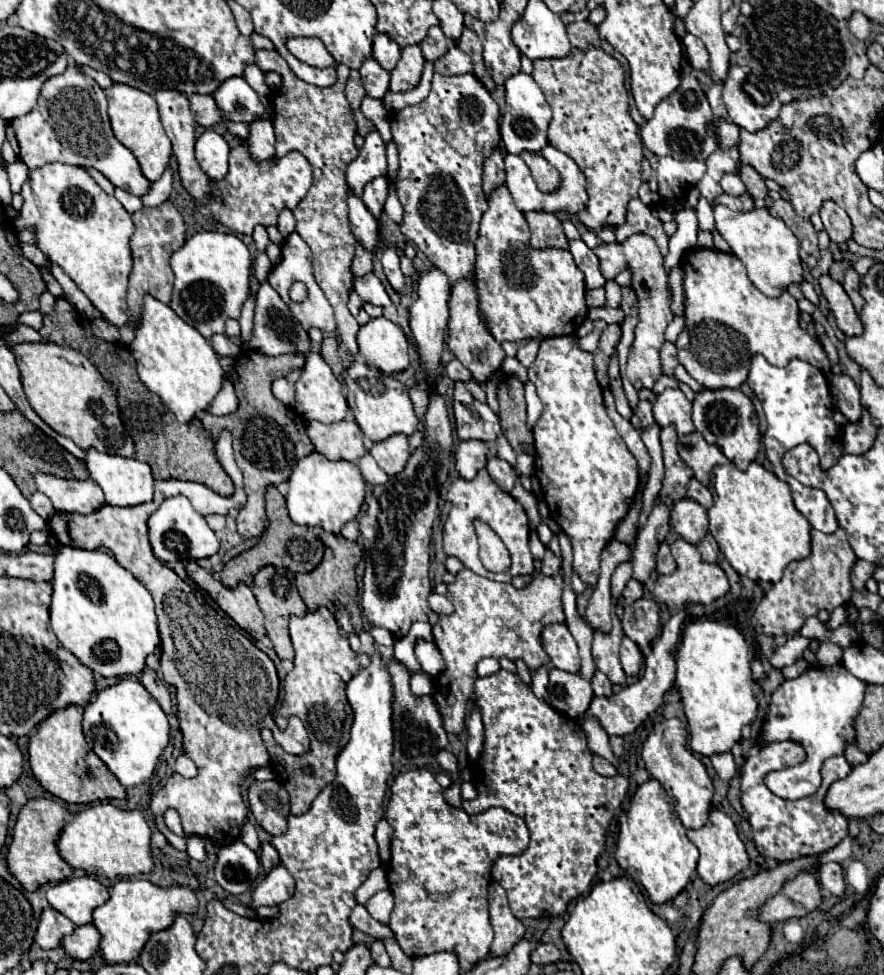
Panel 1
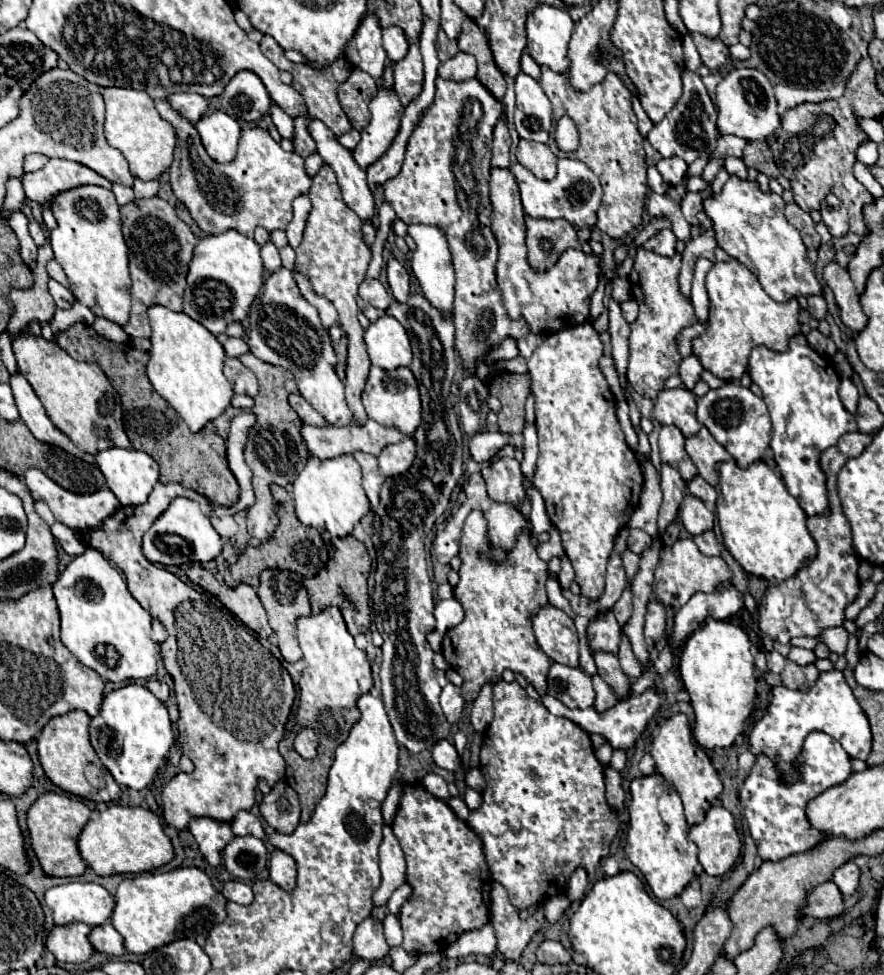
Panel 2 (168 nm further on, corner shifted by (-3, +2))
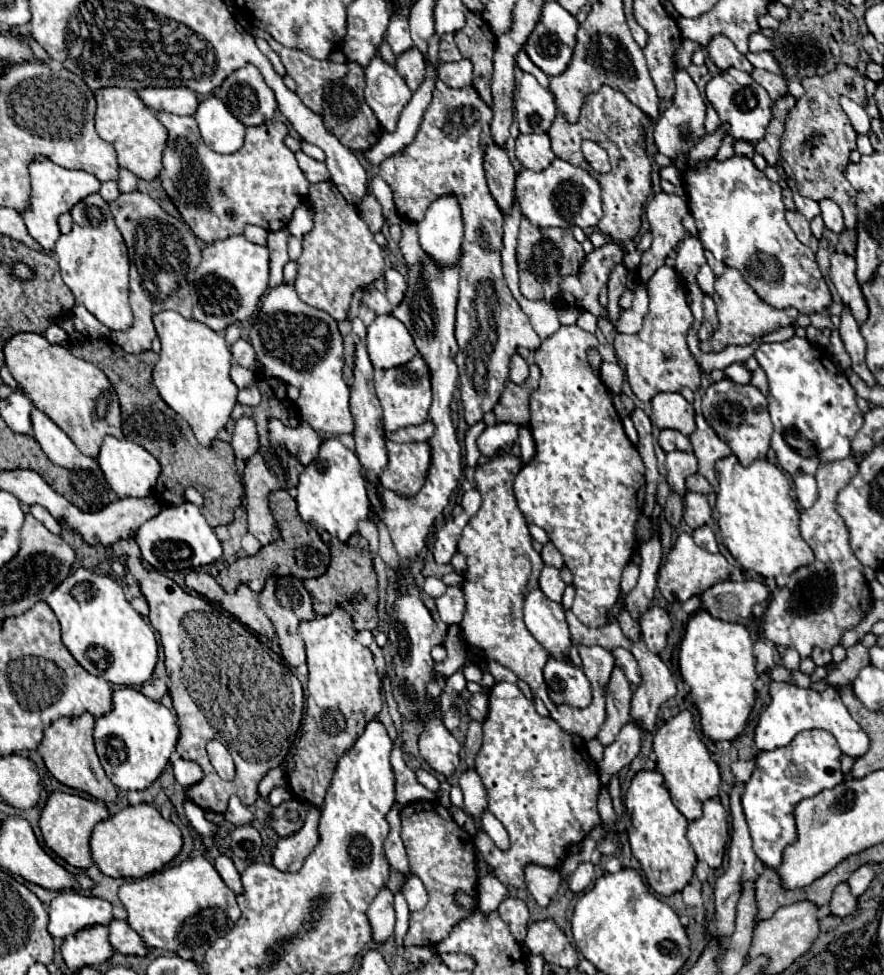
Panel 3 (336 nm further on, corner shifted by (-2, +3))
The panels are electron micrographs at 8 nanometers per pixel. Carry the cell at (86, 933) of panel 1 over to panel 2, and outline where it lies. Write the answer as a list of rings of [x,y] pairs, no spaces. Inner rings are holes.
[[[106,922],[106,924],[100,924],[98,928],[94,928],[90,932],[90,942],[94,944],[94,948],[98,952],[104,952],[104,954],[112,954],[112,956],[122,956],[126,950],[124,950],[124,940],[122,936],[118,934],[118,930]]]

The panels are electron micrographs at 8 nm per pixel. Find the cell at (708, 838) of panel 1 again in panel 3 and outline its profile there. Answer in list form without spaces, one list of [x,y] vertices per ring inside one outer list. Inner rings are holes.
[[[717,799],[703,803],[703,817],[689,823],[687,839],[699,861],[705,861],[711,869],[721,867],[729,839],[729,813]]]

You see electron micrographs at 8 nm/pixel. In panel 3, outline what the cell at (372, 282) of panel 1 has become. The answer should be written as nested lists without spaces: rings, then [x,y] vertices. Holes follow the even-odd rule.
[[[365,289],[365,293],[363,293],[363,303],[369,307],[369,309],[373,309],[377,315],[389,315],[391,313],[391,309],[393,309],[393,305],[387,301],[387,297],[383,295],[383,293],[379,293],[377,289]]]

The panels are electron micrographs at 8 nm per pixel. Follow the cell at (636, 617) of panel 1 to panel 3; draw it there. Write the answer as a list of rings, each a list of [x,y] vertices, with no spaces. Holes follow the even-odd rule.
[[[651,607],[639,619],[639,623],[641,623],[641,633],[643,633],[647,647],[653,653],[661,653],[667,643],[667,631],[671,629],[671,621],[669,621],[667,611],[661,607]]]

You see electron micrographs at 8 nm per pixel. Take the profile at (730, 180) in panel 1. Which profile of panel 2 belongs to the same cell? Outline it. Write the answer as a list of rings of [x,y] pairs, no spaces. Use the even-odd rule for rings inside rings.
[[[728,156],[726,162],[724,162],[724,168],[728,170],[728,174],[736,174],[738,178],[746,178],[748,176],[748,168],[746,168],[746,164],[744,164],[742,158]]]

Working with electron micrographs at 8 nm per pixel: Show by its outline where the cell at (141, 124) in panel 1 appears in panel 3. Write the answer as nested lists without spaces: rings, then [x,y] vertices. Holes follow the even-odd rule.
[[[107,87],[95,93],[95,101],[97,101],[95,129],[103,141],[115,147],[119,165],[135,173],[139,179],[147,179],[147,181],[155,179],[163,169],[161,159],[163,159],[163,149],[167,145],[167,131],[157,121],[155,113],[131,89]]]

